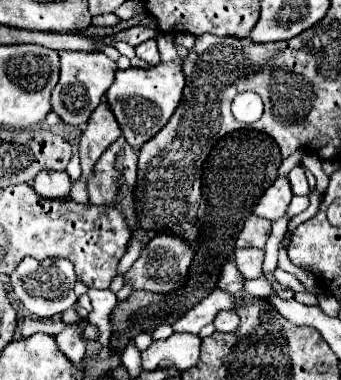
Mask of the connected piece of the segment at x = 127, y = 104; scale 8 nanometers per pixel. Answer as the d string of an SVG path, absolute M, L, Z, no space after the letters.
M180 49L178 59L172 63L160 63L150 69L136 69L130 67L126 71L116 71L116 79L112 83L112 89L108 89L108 105L122 129L122 135L126 137L128 145L134 151L140 151L140 147L150 141L172 117L176 111L176 105L182 101L182 91L184 91L184 71L182 63L184 57L188 55L186 49Z

